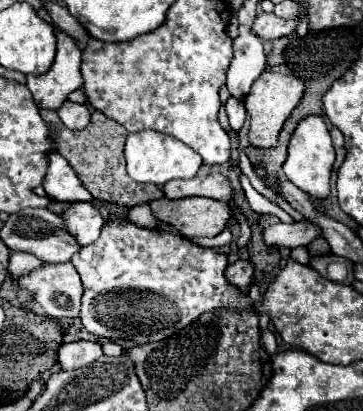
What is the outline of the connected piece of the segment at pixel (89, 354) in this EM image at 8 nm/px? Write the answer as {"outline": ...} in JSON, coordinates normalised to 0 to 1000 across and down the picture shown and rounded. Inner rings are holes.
{"outline":[[[215,827],[215,832],[171,837],[171,847],[160,856],[160,881],[165,881],[171,900],[209,900],[209,895],[226,895],[226,891],[270,876],[275,866],[281,866],[275,832]]]}

